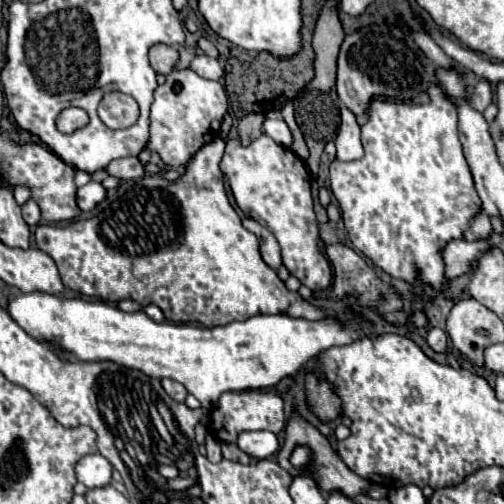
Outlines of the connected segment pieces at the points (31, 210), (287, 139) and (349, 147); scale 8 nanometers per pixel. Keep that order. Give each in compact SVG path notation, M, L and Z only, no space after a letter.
M29 199L29 201L23 205L21 213L23 213L23 221L25 221L29 227L35 227L35 225L39 223L39 219L41 219L39 207L37 207L37 203L35 203L33 199Z
M265 117L263 133L269 135L275 143L279 143L279 145L283 145L283 147L291 147L291 143L293 143L291 131L289 131L289 127L287 127L287 123L285 123L283 119L271 119L271 117Z
M341 107L341 127L335 137L335 147L337 147L339 161L355 161L355 159L363 157L359 125L355 121L355 115L351 115L351 111L347 111L347 107Z

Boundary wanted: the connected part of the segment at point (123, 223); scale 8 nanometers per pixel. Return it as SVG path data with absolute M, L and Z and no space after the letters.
M217 137L193 155L179 181L167 181L157 175L143 177L99 217L73 221L69 225L39 225L35 231L37 247L55 261L67 289L97 297L111 305L117 305L121 299L139 301L143 307L157 305L165 319L175 323L197 321L205 327L215 327L231 321L245 321L259 313L289 313L289 317L303 317L309 321L325 319L327 315L321 309L307 303L299 293L289 291L275 269L261 259L257 237L241 225L237 211L227 199L223 173L219 169L223 151L225 141Z

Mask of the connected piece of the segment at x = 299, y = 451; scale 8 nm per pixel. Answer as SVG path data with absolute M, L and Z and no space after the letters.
M297 447L297 449L293 451L291 461L293 461L293 465L295 465L295 467L303 469L303 467L307 467L307 465L309 465L309 461L311 461L311 453L307 451L307 447Z

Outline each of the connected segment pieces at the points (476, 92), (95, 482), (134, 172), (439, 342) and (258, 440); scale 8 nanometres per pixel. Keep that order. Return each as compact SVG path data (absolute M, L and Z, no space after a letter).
M481 79L475 89L473 89L473 95L469 97L471 99L471 105L477 109L477 111L485 111L485 107L493 101L493 87L489 81Z
M91 453L85 455L77 467L75 467L77 479L87 485L89 489L95 487L105 487L111 483L111 475L113 475L113 465L99 453Z
M125 157L125 159L111 161L107 167L107 173L119 179L137 179L137 177L143 177L145 169L137 157Z
M433 327L433 329L429 329L429 333L427 333L427 343L429 343L429 347L431 347L433 351L445 351L445 349L447 349L447 333L445 333L443 329Z
M247 431L239 435L237 447L253 459L267 459L277 453L279 441L277 435L271 431Z

